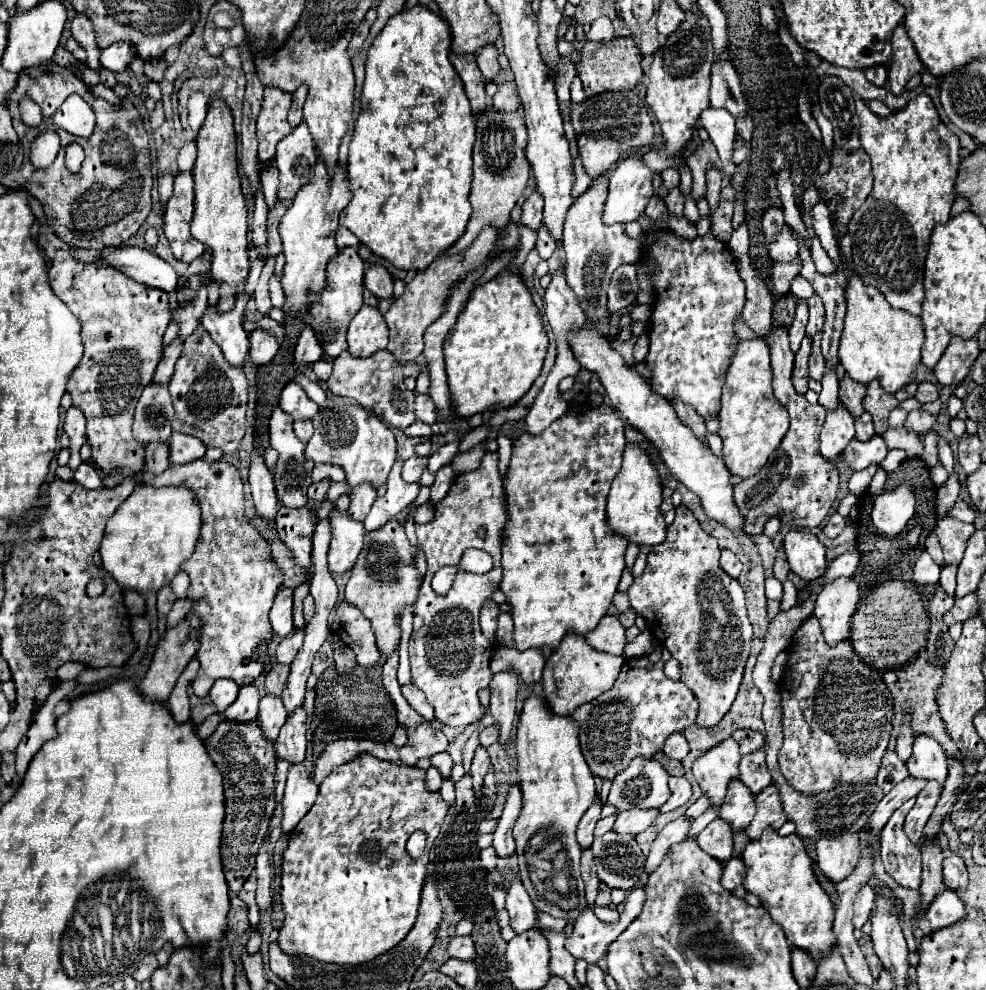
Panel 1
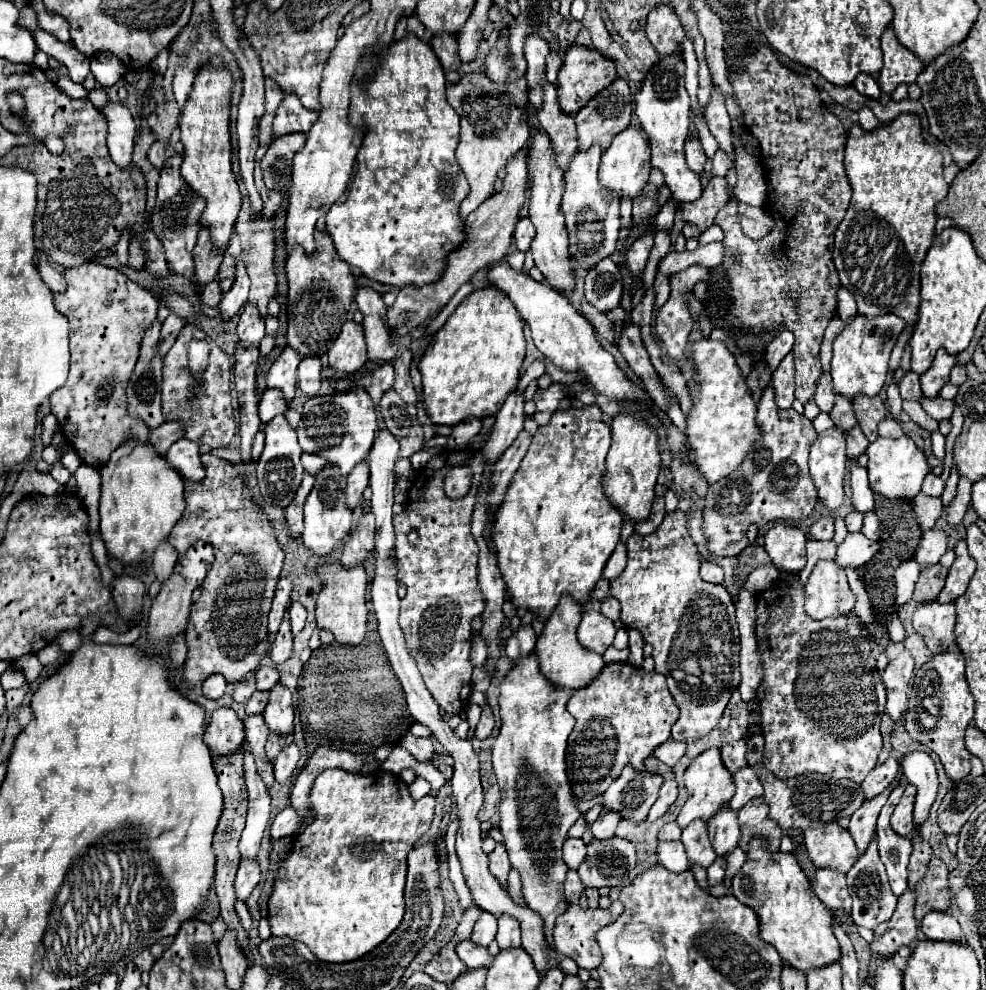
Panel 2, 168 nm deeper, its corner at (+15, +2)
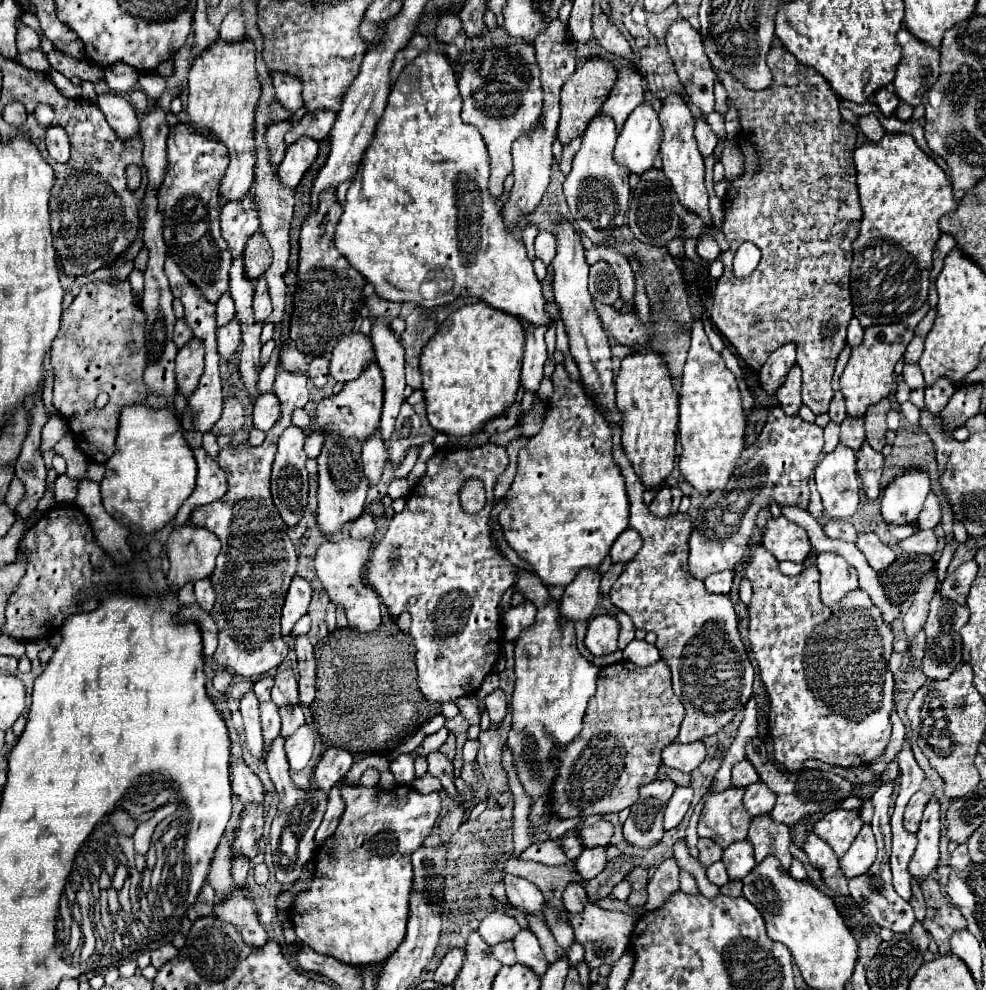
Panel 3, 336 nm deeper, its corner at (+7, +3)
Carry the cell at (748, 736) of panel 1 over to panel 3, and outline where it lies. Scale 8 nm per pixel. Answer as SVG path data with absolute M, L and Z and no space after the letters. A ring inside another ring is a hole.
M741 760L733 766L733 786L735 788L747 788L749 784L759 782L759 776L755 768L749 764L749 760Z

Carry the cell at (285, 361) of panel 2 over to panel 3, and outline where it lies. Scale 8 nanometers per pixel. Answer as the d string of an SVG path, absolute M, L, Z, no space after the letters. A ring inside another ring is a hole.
M277 372L273 394L279 398L281 416L267 432L261 446L227 446L219 452L219 466L229 470L229 490L221 500L199 506L193 510L191 520L217 534L221 540L221 552L213 570L211 582L217 592L217 604L213 610L219 626L219 646L213 660L233 670L243 678L261 676L277 668L289 646L281 636L281 608L287 596L287 588L297 570L295 546L287 538L287 526L283 524L269 492L271 464L277 452L277 438L291 424L291 412L297 406L305 406L309 400L307 376Z

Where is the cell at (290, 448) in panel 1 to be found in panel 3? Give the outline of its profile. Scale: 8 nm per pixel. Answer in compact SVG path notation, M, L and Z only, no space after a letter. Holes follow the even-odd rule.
M297 426L285 428L285 432L279 436L277 442L277 454L273 462L273 474L271 474L271 494L273 494L273 504L277 506L283 522L293 528L301 522L305 510L307 510L307 496L309 496L309 484L307 484L307 470L305 470L305 460L307 454L303 450L305 444L305 434Z

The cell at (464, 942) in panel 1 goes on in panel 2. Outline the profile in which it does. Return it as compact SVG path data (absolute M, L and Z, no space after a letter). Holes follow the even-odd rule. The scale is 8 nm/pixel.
M461 941L457 943L457 955L459 959L469 967L469 969L477 969L477 967L489 967L491 965L491 957L487 953L487 947L481 945L473 945L473 941Z

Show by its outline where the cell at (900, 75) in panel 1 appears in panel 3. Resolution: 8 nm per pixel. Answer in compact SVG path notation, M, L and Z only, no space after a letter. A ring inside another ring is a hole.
M899 30L897 42L903 48L903 60L895 76L897 96L909 104L919 106L921 96L937 82L939 76L939 48L933 48L917 38L909 30Z

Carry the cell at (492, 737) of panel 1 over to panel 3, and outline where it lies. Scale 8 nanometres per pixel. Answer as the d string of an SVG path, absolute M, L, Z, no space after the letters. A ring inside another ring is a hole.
M493 690L487 698L485 698L485 706L489 710L489 716L491 716L491 722L499 724L505 714L507 714L507 700L505 700L505 692L503 690Z

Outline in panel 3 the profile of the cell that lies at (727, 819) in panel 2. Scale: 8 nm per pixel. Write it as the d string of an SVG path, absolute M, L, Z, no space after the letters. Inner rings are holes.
M735 842L723 852L723 864L727 868L729 880L743 880L747 872L755 868L755 858L753 858L753 846L745 842Z

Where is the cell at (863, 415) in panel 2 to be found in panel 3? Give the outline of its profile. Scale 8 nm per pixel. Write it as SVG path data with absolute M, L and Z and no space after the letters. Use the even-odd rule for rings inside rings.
M881 400L877 402L875 406L869 406L867 412L865 412L865 430L867 430L867 442L873 450L881 452L881 448L885 446L885 430L887 430L887 424L885 424L885 416L887 412L891 410L891 404L889 400Z

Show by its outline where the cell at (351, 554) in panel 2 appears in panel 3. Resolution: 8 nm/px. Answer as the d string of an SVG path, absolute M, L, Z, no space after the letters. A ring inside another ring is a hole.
M363 512L353 524L351 524L351 538L357 538L357 540L361 540L361 538L367 538L367 536L371 536L373 532L375 532L375 520L373 520L373 516L369 514L369 512Z

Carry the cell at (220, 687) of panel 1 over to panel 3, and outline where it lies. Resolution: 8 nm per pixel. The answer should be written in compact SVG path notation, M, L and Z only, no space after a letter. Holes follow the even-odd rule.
M217 670L215 676L213 676L213 686L219 692L227 692L227 688L231 686L231 682L233 682L233 674L227 672L227 670Z

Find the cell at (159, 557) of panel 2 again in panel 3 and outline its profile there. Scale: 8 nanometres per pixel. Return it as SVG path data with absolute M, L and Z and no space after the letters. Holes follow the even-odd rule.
M193 448L193 454L197 460L197 486L195 486L193 494L189 496L189 500L185 500L185 504L177 512L177 516L175 516L177 526L181 526L181 524L185 524L185 520L189 520L189 512L193 512L193 508L211 504L211 502L223 498L227 492L227 476L219 468L219 464L215 460L211 460L203 448Z

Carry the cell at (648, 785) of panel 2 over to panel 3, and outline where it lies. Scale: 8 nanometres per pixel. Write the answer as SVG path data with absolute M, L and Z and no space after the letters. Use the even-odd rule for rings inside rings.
M655 780L641 786L637 804L631 806L631 814L623 826L623 838L631 846L649 850L663 838L663 812L673 796L675 784L671 780Z

